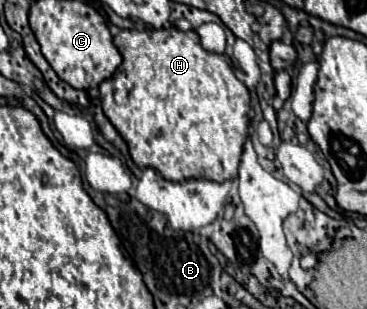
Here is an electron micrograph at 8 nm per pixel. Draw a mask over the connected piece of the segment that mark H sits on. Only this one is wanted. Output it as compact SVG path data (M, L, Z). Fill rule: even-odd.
M121 29L115 47L123 55L119 69L99 85L105 115L129 145L129 153L139 169L153 167L167 181L207 177L209 181L229 181L237 177L243 145L249 131L249 89L235 77L225 55L205 51L195 31Z

